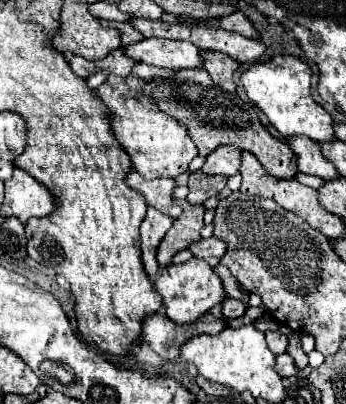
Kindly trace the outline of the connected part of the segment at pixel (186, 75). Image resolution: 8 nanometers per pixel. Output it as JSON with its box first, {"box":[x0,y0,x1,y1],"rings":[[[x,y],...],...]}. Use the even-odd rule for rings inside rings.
{"box":[145,69,297,179],"rings":[[[183,69],[181,77],[185,83],[181,85],[171,85],[171,99],[161,97],[161,83],[149,83],[145,85],[147,93],[155,95],[155,101],[159,103],[161,111],[169,111],[191,135],[195,141],[199,155],[209,155],[221,145],[237,145],[245,151],[251,151],[261,159],[261,165],[269,171],[269,175],[277,179],[293,179],[297,171],[297,155],[289,149],[287,143],[275,139],[269,131],[265,131],[261,119],[259,119],[259,109],[247,99],[241,99],[237,93],[227,93],[219,85],[213,83],[209,73],[205,69]]]}

